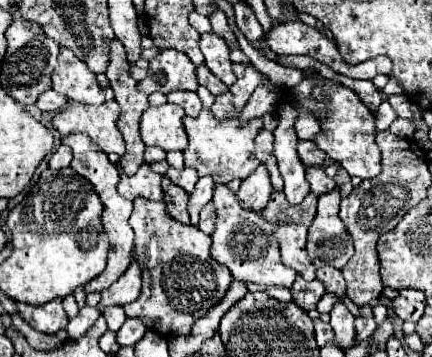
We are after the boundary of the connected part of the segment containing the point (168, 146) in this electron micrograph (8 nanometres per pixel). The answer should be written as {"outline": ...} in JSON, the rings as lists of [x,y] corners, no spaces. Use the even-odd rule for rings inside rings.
{"outline":[[[175,104],[149,106],[141,116],[141,138],[145,146],[159,146],[165,152],[183,152],[187,148],[187,134],[181,122],[183,116],[183,108]]]}

